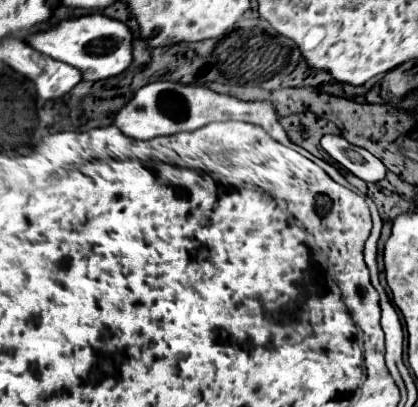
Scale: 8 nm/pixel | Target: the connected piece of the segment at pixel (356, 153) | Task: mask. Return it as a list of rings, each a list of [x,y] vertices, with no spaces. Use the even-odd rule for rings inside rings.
[[[323,136],[321,148],[343,168],[365,182],[379,182],[385,178],[385,166],[365,148],[349,144],[343,136]]]

